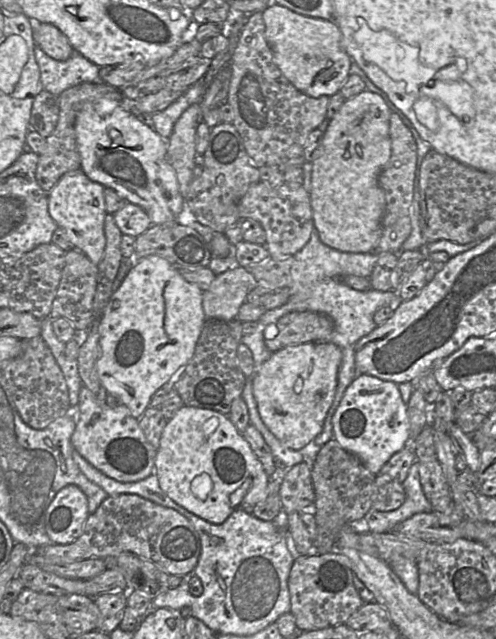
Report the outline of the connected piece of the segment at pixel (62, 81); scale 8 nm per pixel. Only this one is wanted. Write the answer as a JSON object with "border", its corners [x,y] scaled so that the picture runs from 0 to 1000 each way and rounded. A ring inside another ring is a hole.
{"border":[[[73,70],[71,89],[81,108],[85,139],[115,152],[161,130],[210,130],[200,117],[202,105],[151,78],[135,94],[119,95]]]}

